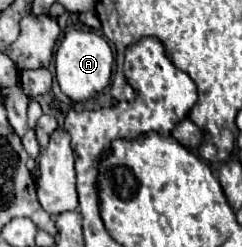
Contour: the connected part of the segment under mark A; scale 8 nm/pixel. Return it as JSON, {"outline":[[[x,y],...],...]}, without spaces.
{"outline":[[[71,29],[65,33],[65,37],[55,53],[55,67],[57,67],[55,77],[59,81],[61,91],[75,103],[87,101],[91,95],[103,91],[109,85],[111,67],[113,67],[113,51],[99,33]]]}

